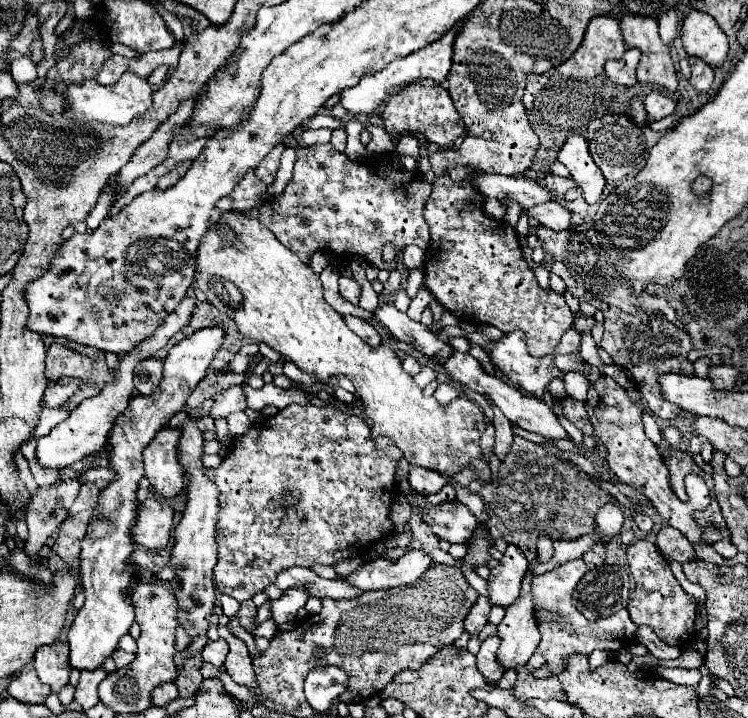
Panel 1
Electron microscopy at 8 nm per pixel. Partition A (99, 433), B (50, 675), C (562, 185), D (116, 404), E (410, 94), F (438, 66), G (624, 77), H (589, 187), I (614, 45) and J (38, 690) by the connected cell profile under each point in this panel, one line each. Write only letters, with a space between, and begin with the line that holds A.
A D
B
C
E
F
G
H
I
J

